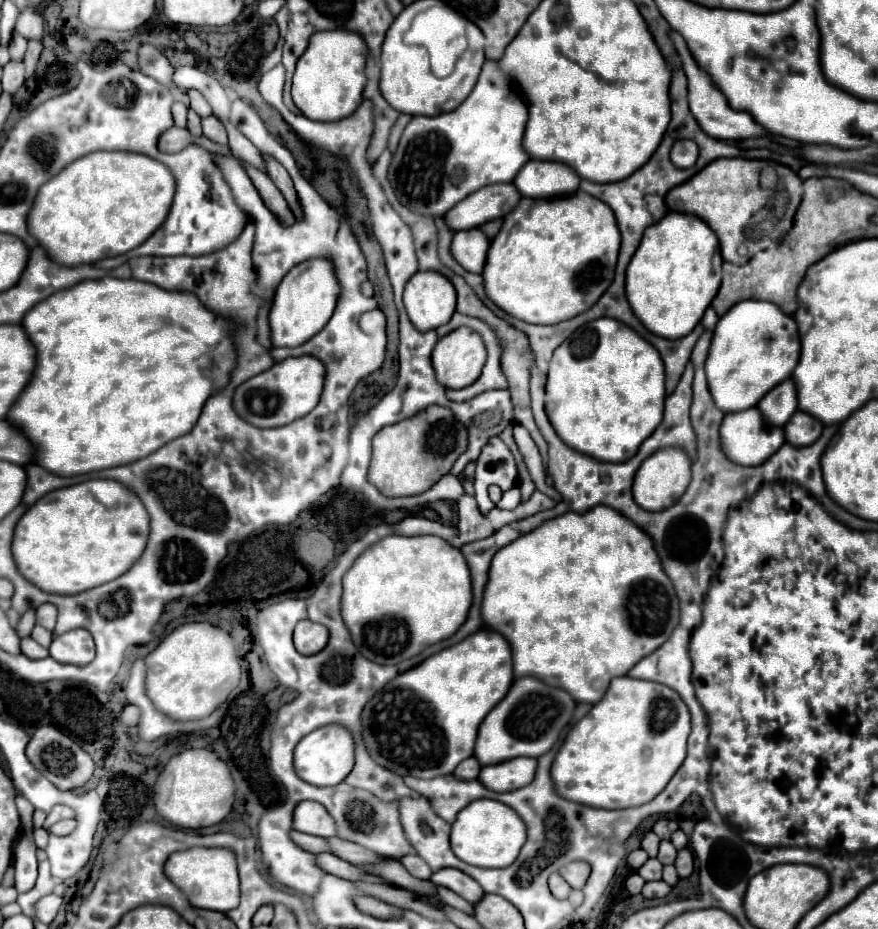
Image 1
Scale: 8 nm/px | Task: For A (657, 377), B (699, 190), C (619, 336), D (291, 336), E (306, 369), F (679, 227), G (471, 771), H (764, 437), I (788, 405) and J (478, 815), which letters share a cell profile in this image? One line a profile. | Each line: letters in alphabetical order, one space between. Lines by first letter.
A C
B
D
E
F
G
H
I
J

